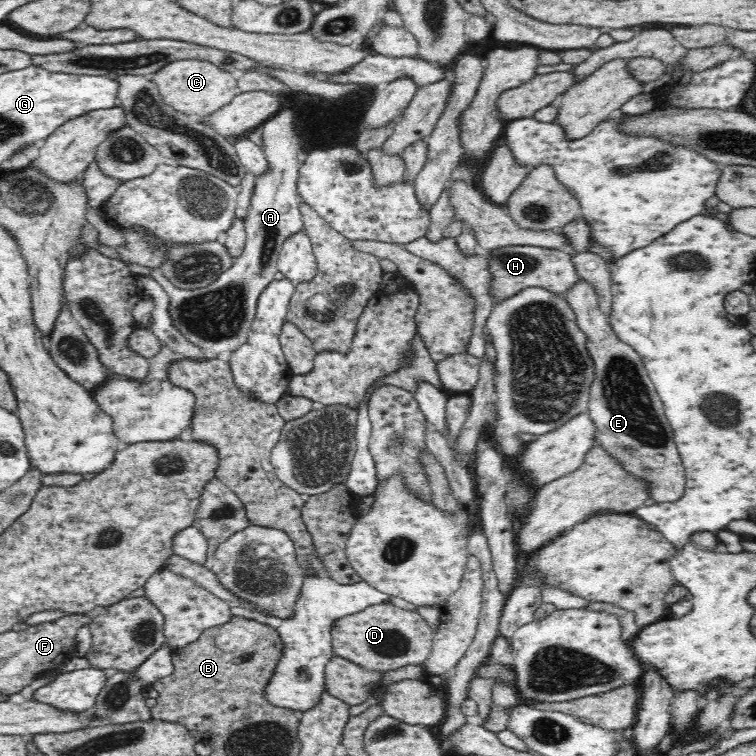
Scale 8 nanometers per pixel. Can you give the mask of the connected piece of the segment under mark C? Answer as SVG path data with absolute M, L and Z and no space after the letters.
M206 60L170 62L153 74L153 82L164 103L186 115L196 115L198 119L205 119L219 108L225 107L239 93L236 75L223 71Z

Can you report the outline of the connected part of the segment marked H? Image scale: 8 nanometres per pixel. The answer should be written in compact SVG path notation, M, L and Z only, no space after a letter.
M504 246L494 249L490 251L488 269L492 273L490 295L494 297L496 304L519 293L524 287L540 286L548 291L564 294L580 281L571 255L558 249L544 249L538 246Z

